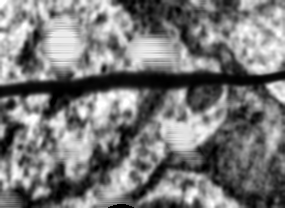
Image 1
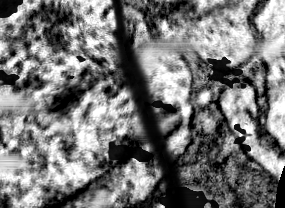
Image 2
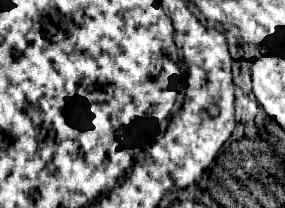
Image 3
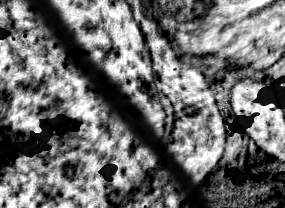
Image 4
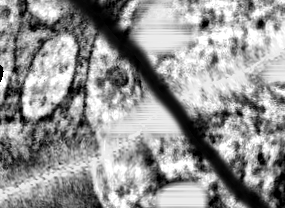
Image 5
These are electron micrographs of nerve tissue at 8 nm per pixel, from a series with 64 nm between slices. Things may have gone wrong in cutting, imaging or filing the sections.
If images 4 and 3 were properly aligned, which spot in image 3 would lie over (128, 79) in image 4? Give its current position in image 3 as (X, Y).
(152, 43)

